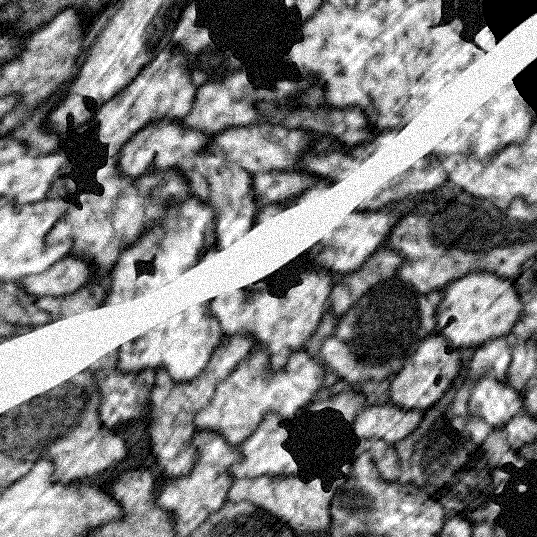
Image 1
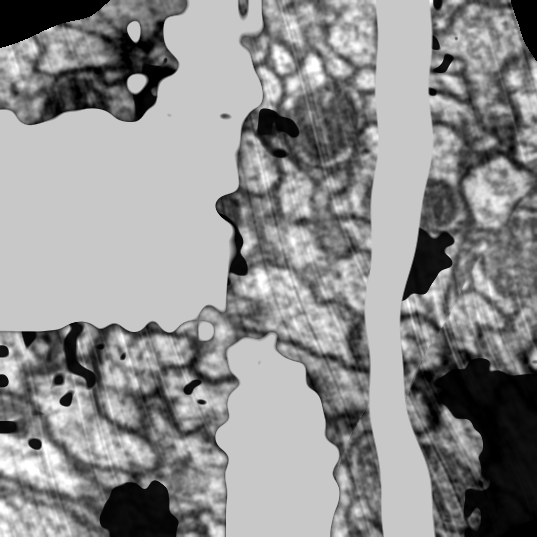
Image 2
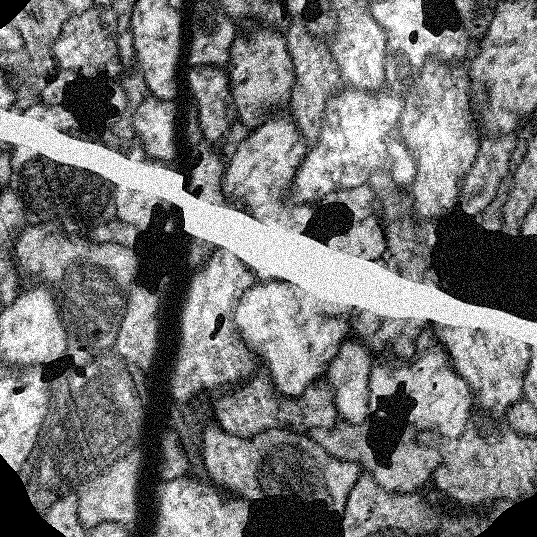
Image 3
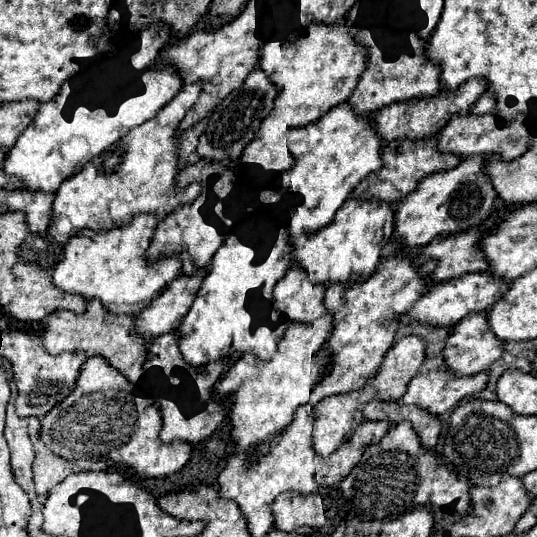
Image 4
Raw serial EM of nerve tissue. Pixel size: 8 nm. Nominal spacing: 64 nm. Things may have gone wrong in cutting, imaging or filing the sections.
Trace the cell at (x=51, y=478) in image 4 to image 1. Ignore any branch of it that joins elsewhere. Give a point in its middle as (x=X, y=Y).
(x=5, y=471)

